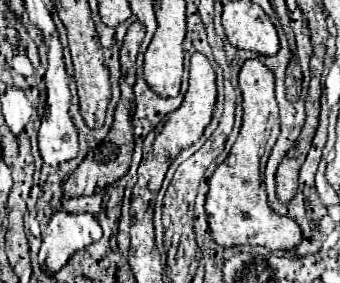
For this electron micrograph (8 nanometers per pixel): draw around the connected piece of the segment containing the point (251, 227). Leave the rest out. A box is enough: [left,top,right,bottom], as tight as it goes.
[206,60,300,250]

